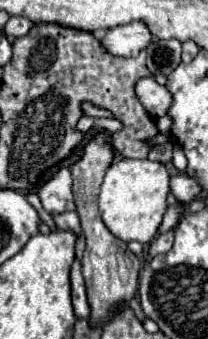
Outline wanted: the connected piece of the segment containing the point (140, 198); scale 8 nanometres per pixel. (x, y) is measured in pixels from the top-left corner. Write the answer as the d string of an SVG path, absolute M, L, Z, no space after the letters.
M120 159L110 165L100 187L100 213L112 235L122 241L150 243L166 213L166 195L170 191L170 175L158 161Z

